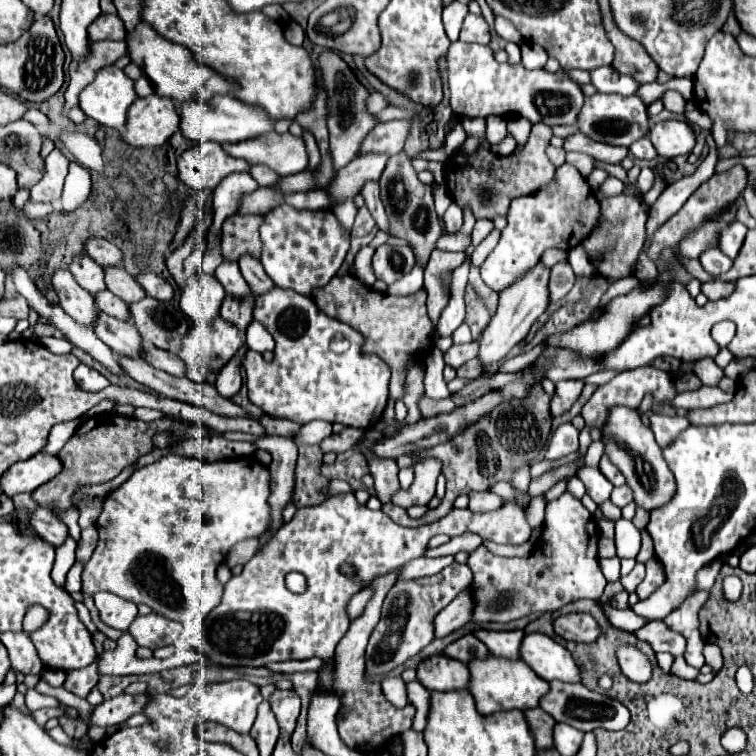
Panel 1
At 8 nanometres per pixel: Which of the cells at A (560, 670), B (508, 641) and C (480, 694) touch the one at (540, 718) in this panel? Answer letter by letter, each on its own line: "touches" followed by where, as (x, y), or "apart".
A: apart
B: apart
C: touches (531, 708)

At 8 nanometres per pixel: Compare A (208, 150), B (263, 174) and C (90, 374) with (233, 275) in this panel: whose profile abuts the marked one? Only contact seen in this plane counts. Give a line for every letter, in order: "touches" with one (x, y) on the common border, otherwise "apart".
A: apart
B: apart
C: apart

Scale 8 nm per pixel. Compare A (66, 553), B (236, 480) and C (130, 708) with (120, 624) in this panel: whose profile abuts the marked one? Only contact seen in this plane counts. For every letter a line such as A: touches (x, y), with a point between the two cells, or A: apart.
A: apart
B: touches (116, 595)
C: apart

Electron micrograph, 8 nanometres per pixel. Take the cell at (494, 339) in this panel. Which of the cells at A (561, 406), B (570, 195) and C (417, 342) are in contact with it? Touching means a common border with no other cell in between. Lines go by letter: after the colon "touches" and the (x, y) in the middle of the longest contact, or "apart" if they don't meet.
A: apart
B: touches (519, 276)
C: apart

